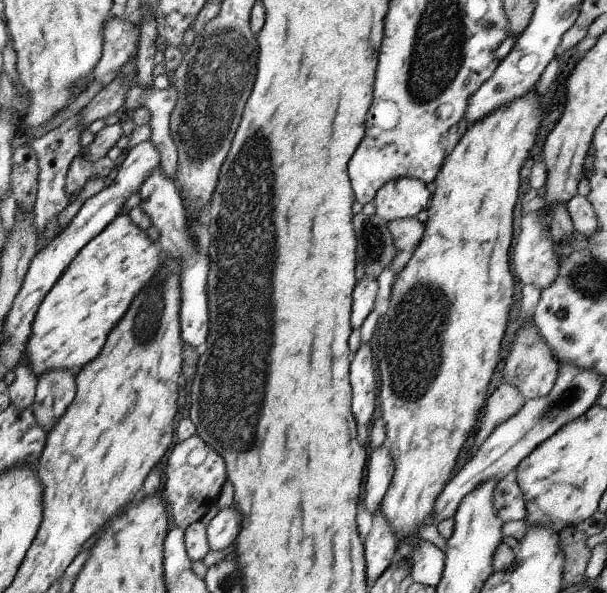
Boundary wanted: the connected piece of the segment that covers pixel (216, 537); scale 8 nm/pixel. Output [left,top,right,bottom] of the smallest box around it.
[206,505,241,551]

